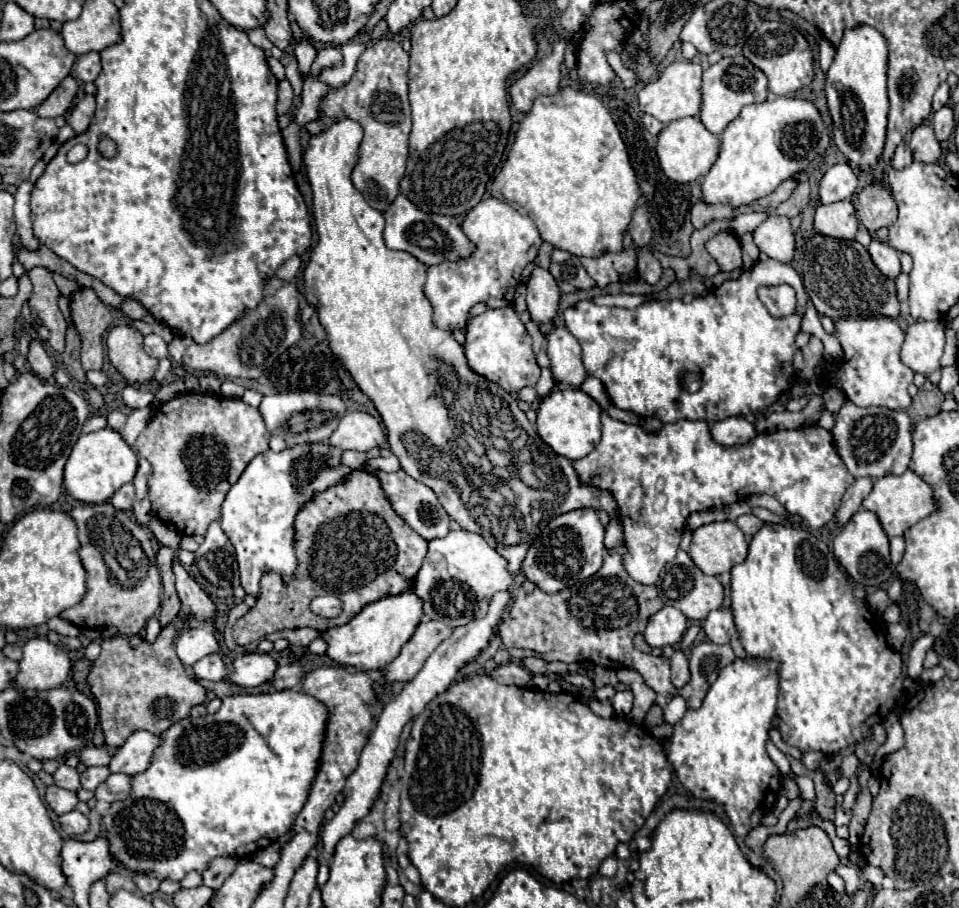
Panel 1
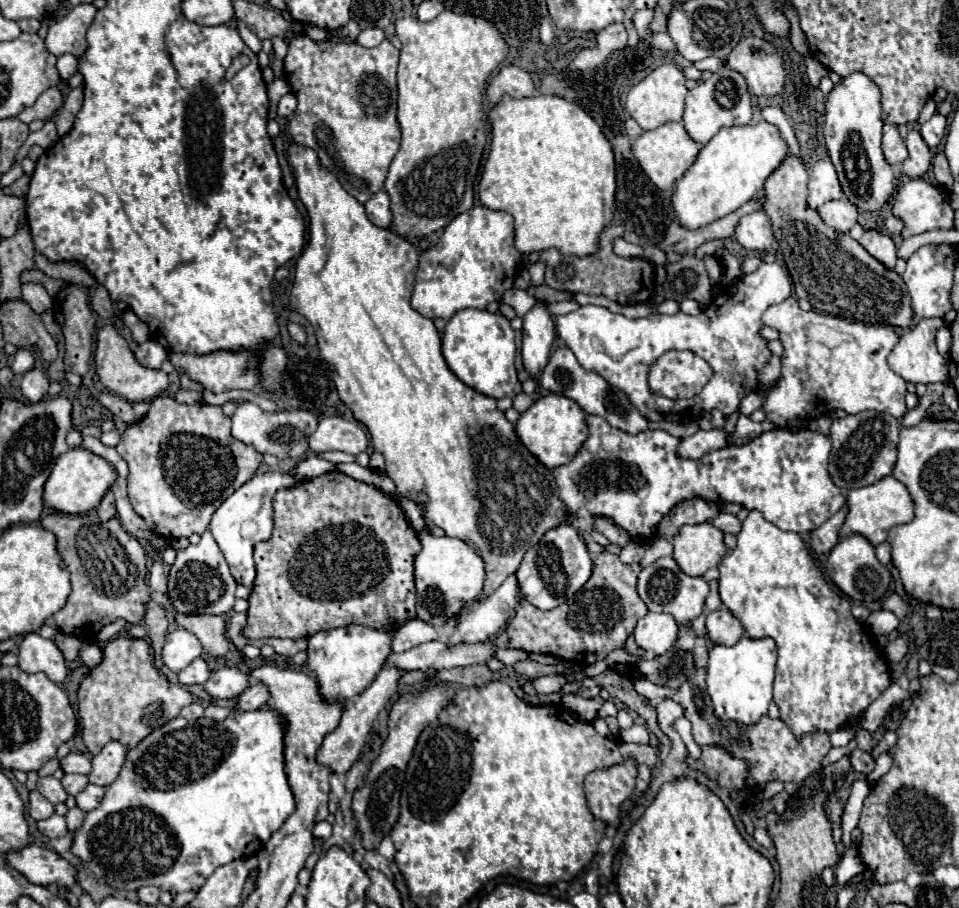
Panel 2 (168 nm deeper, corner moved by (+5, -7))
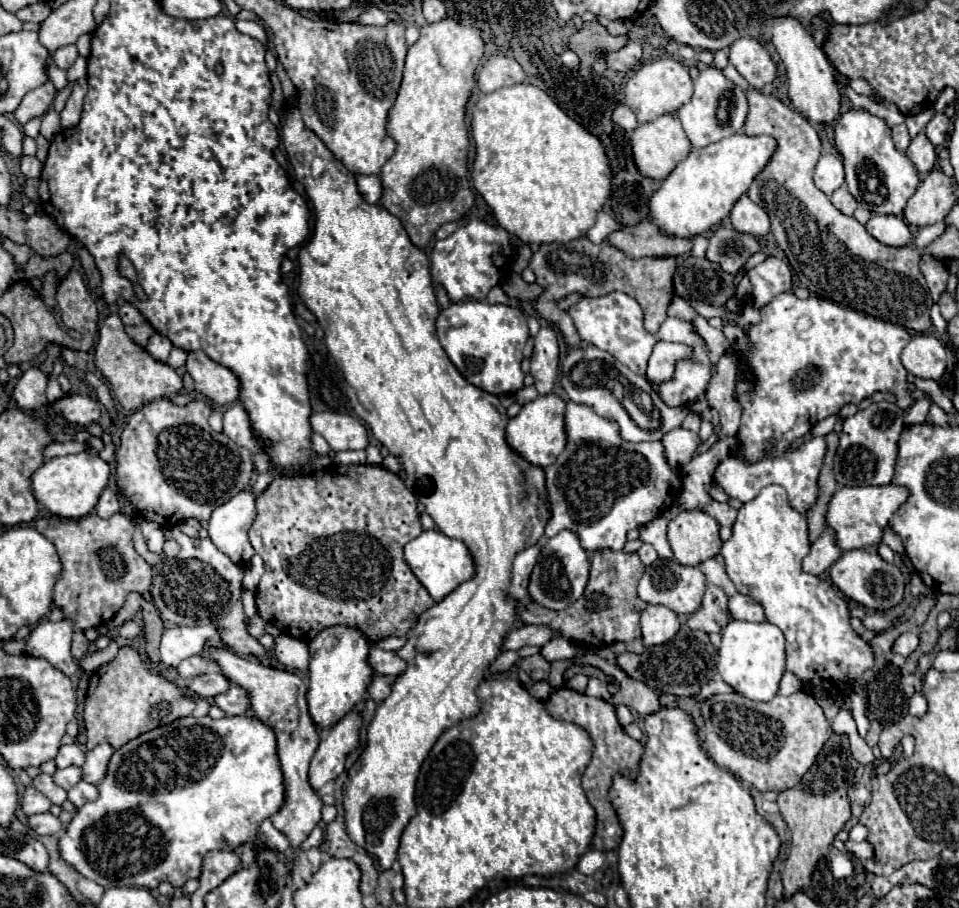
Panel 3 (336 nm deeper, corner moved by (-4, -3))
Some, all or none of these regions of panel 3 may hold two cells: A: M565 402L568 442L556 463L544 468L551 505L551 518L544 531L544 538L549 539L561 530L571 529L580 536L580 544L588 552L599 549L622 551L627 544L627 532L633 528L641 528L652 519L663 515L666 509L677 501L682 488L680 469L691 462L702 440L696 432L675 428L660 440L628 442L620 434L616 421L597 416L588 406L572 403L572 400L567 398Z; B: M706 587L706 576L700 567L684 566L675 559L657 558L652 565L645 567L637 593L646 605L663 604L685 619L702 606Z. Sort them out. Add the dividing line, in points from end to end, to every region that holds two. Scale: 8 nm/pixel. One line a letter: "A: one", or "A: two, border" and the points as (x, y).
A: two, border (662, 439), (667, 461), (679, 470)
B: one

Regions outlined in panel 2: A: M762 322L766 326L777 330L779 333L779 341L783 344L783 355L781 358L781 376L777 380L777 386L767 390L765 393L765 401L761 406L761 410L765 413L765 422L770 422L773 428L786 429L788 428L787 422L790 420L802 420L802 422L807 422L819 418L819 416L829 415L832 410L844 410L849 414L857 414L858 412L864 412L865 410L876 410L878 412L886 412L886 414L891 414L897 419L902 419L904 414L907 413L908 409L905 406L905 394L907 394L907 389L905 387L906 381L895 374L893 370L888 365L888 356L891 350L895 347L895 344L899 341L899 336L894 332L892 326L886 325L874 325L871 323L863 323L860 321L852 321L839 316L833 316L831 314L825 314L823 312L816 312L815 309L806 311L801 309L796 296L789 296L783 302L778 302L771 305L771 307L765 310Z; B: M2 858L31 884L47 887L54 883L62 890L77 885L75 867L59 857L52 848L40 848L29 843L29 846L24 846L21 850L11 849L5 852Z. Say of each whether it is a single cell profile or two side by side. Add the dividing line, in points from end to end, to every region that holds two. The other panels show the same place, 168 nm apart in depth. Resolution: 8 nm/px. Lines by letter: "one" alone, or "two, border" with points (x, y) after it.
A: one
B: one

